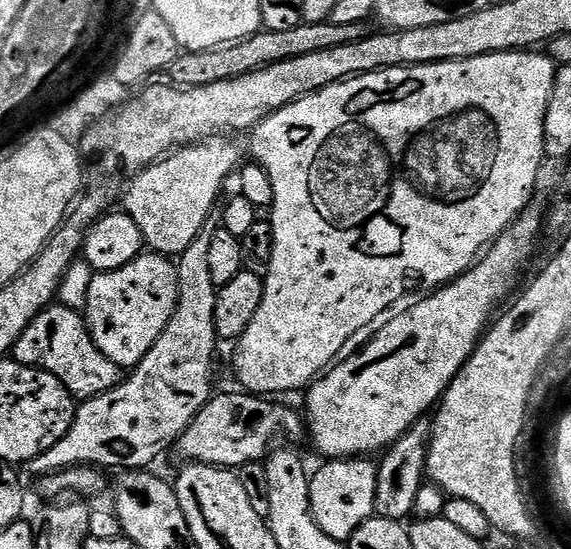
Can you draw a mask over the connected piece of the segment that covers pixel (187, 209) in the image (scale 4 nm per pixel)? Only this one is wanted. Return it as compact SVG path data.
M217 137L208 145L180 148L150 167L144 168L134 178L138 179L134 181L133 188L126 193L123 207L132 215L135 225L139 225L143 233L146 244L156 254L180 257L187 245L195 241L207 217L214 214L213 202L216 201L225 178L234 174L233 162L236 159L236 149L229 141Z

